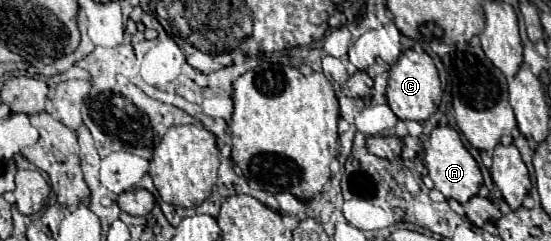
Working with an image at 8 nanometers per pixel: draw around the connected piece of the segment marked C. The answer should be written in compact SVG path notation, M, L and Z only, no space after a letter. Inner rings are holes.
M422 49L404 51L390 69L386 99L398 119L402 119L402 121L412 119L412 121L420 121L420 123L426 121L438 109L438 103L442 99L438 69L436 69L432 57L428 53L424 53Z

